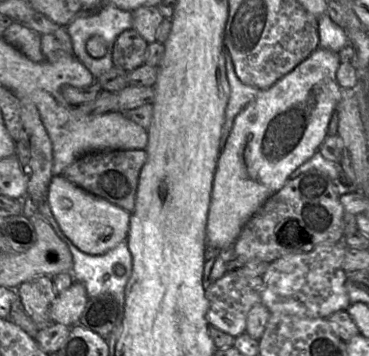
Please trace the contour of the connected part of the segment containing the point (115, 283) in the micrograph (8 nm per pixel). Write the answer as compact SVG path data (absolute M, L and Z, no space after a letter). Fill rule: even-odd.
M47 200L41 203L41 205L36 206L39 213L46 219L46 221L53 227L54 231L58 235L58 237L63 240L68 246L72 258L73 258L73 267L71 270L71 274L75 280L75 282L82 283L86 289L87 295L89 298L95 297L99 294L110 294L112 295L119 307L119 316L117 319L117 324L114 328L115 339L118 335L119 331L122 329L122 320L125 310L125 287L132 275L133 261L132 255L129 251L127 241L123 241L117 247L108 251L103 255L89 255L82 251L80 251L63 233L61 228L59 227L56 219L54 218L51 208ZM118 266L123 266L125 272L123 275L118 275L116 273L116 268Z

